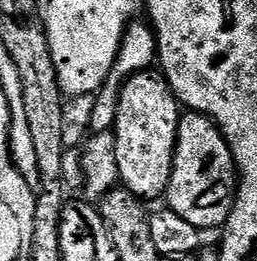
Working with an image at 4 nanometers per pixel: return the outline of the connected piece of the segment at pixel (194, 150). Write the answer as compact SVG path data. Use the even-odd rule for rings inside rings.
M186 112L177 128L177 150L173 156L167 194L168 208L175 215L183 215L187 223L199 230L220 230L229 220L233 202L237 200L238 184L237 164L233 162L233 152L220 129L204 113Z

